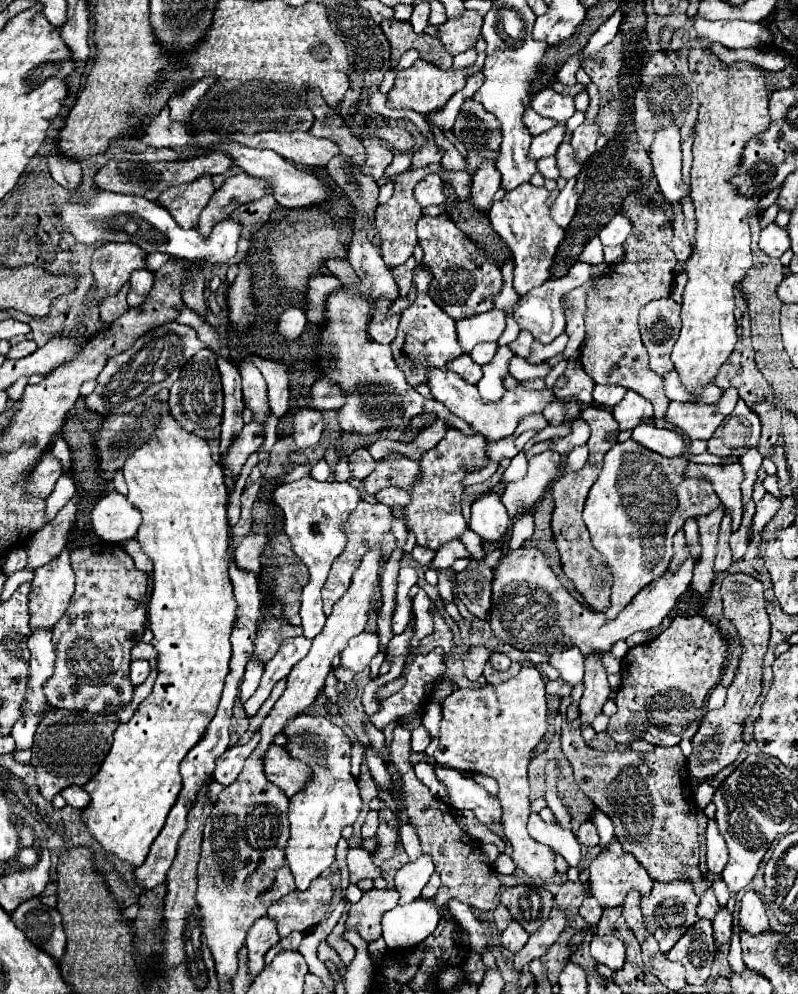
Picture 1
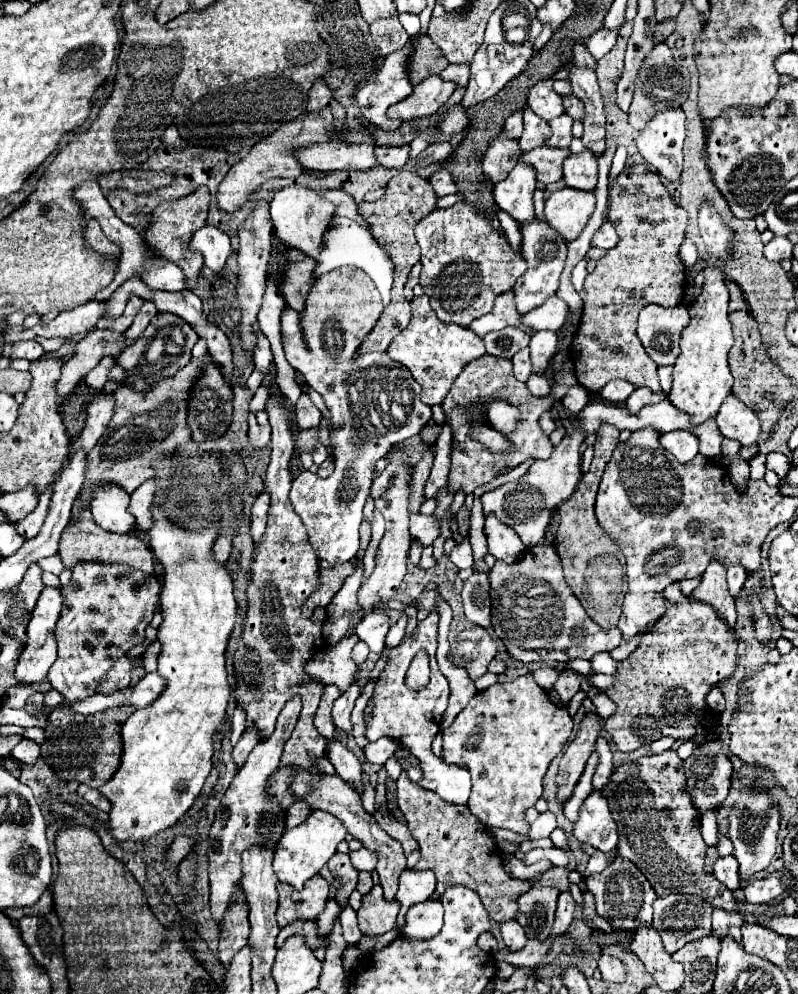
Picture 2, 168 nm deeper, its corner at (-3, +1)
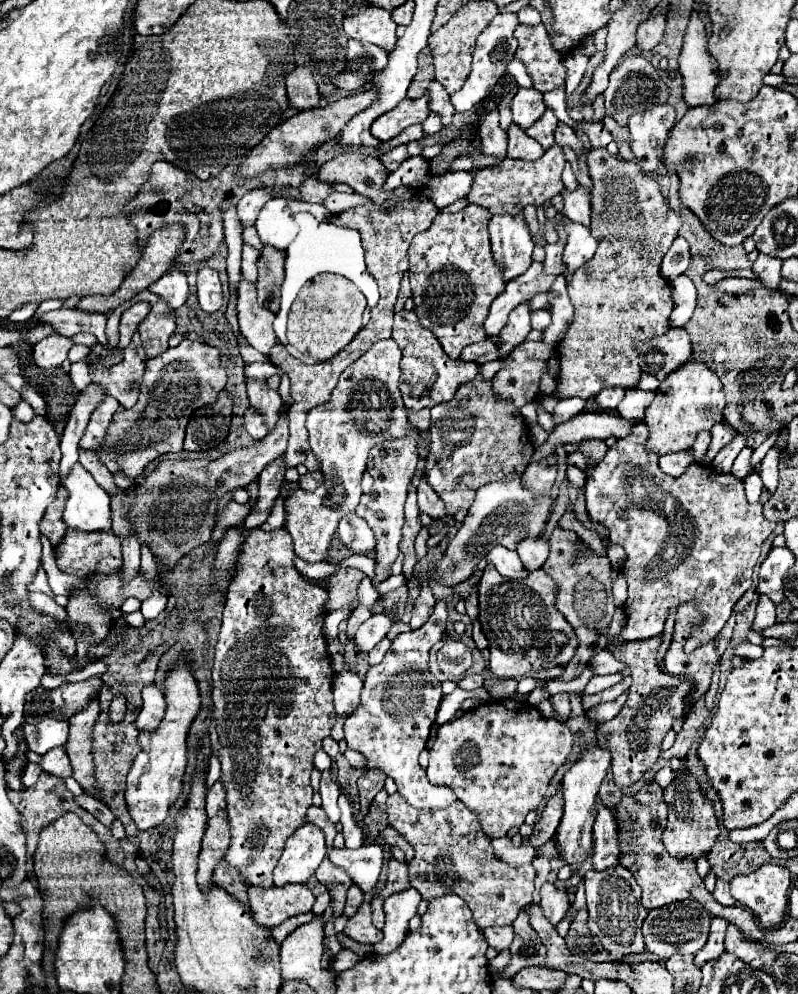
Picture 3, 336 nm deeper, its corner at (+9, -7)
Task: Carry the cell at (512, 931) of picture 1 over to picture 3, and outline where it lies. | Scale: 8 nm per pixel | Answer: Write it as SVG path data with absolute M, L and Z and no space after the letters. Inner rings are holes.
M498 925L496 927L486 927L482 933L484 933L488 945L494 947L494 949L498 949L498 951L508 949L510 943L512 943L512 939L514 939L514 931L512 931L510 925L508 927L498 927Z

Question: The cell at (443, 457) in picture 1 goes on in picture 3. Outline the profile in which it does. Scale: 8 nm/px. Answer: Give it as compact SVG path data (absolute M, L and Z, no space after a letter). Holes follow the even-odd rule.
M426 408L419 412L409 414L408 419L420 431L426 431L430 428L431 425L430 409Z

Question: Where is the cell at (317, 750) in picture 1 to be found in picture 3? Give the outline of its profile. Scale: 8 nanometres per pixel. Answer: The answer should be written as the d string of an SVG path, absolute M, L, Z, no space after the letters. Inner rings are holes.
M302 825L302 829L296 829L286 841L284 853L274 869L274 885L284 887L288 883L306 883L324 857L324 833L314 825Z

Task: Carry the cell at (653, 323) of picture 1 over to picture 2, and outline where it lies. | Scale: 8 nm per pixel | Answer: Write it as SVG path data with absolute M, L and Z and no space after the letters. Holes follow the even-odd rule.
M648 305L638 315L638 337L656 365L674 365L680 355L680 335L690 317L686 305L664 309Z

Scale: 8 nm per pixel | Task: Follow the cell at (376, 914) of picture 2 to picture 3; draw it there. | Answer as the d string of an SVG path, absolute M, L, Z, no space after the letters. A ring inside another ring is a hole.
M370 903L360 905L360 909L348 919L344 933L358 943L378 943L382 939L382 931L372 925Z

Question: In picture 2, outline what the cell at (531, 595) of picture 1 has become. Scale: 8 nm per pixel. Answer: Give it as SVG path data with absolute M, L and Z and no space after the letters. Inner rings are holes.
M536 545L528 549L526 555L514 565L496 561L488 573L488 579L492 599L492 629L494 635L502 639L508 655L514 661L566 663L570 659L592 659L596 653L616 649L622 641L622 633L618 629L604 633L584 613L580 601L562 575L558 553L550 545Z

